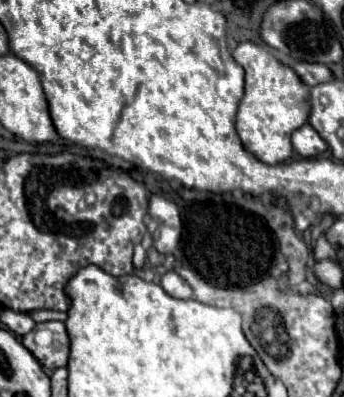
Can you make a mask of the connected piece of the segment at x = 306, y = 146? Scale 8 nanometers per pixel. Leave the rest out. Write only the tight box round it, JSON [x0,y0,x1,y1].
[291,123,327,159]

